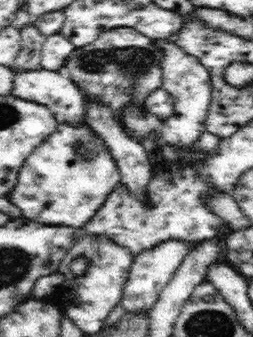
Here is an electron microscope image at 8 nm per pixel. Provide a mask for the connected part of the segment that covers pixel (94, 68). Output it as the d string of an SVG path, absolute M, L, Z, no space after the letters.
M121 26L101 33L85 47L75 48L67 56L64 67L84 97L106 105L118 120L123 107L143 107L147 95L161 88L161 61L163 50L152 39L131 27Z

